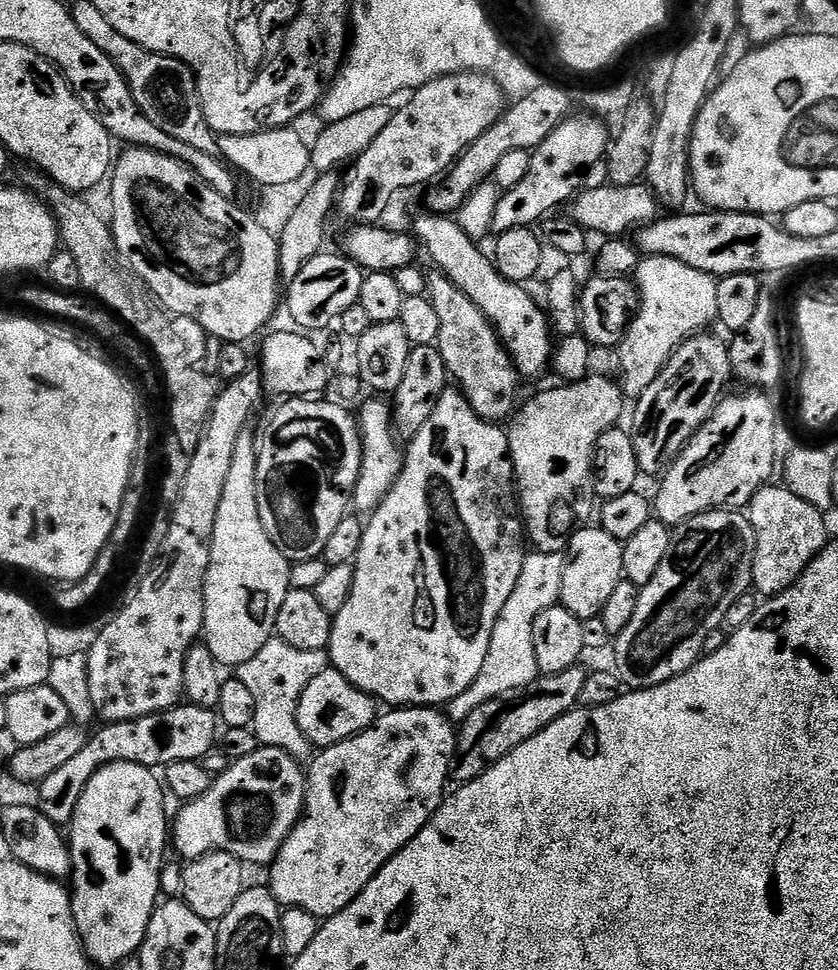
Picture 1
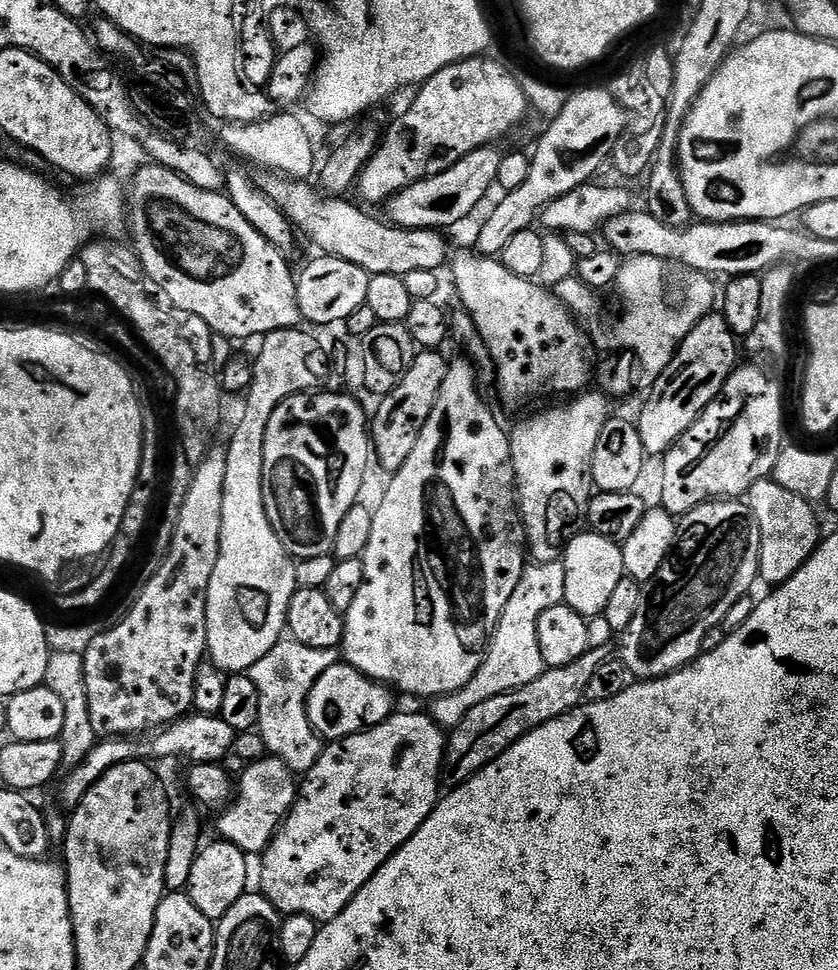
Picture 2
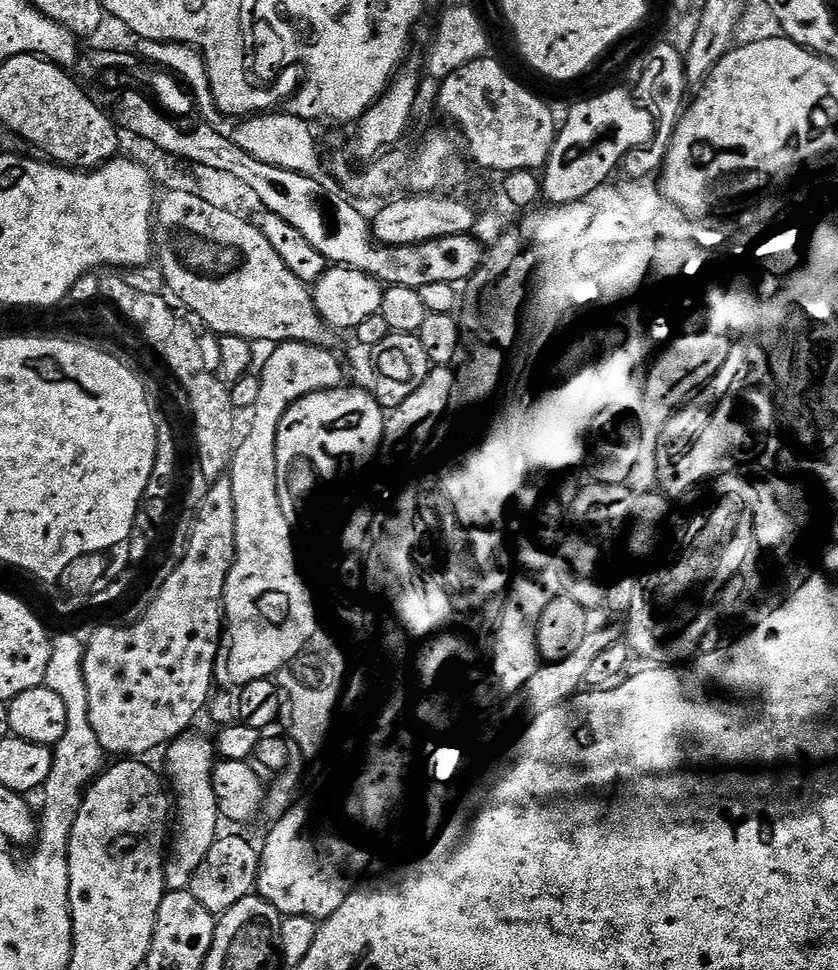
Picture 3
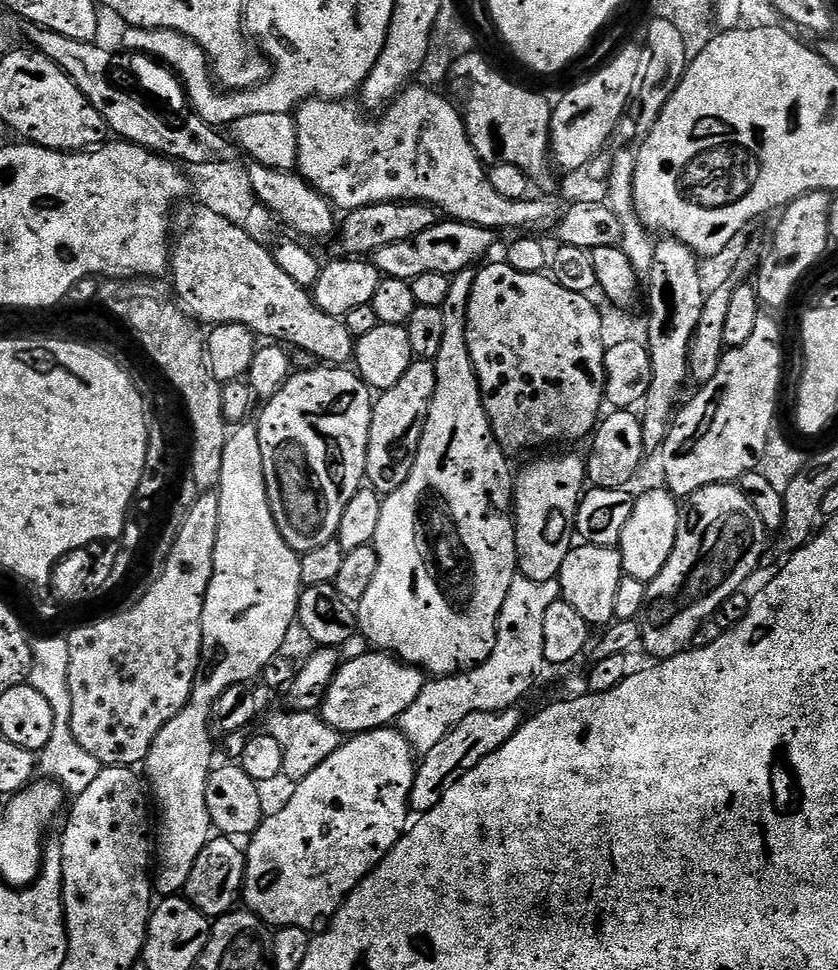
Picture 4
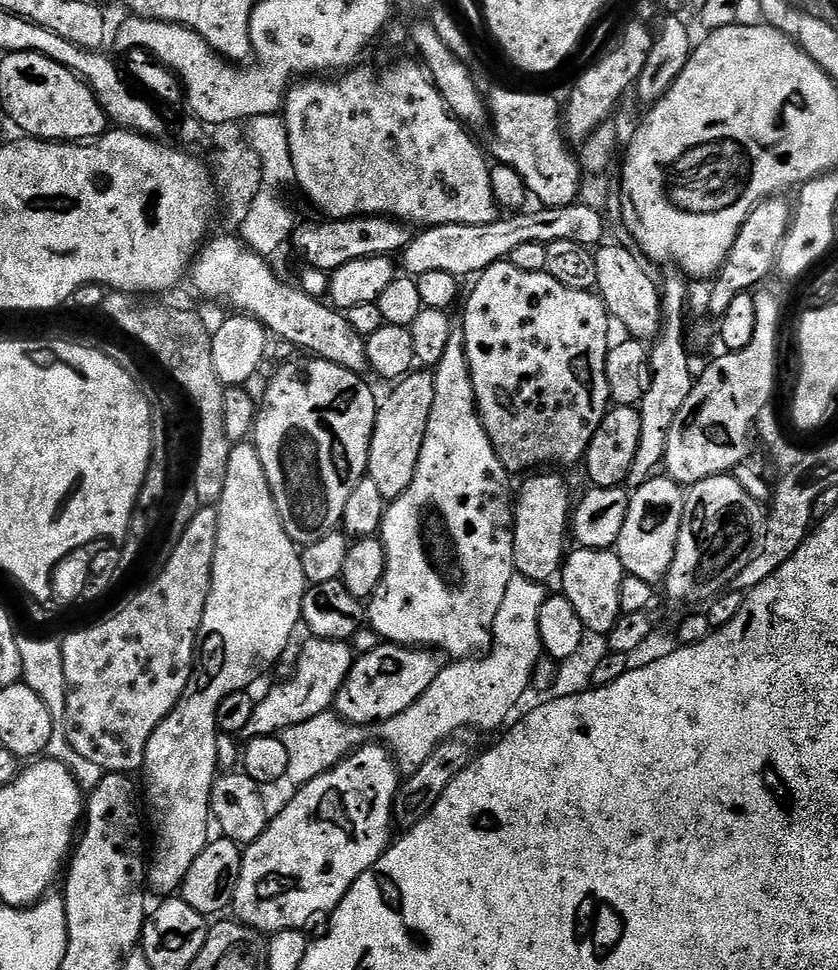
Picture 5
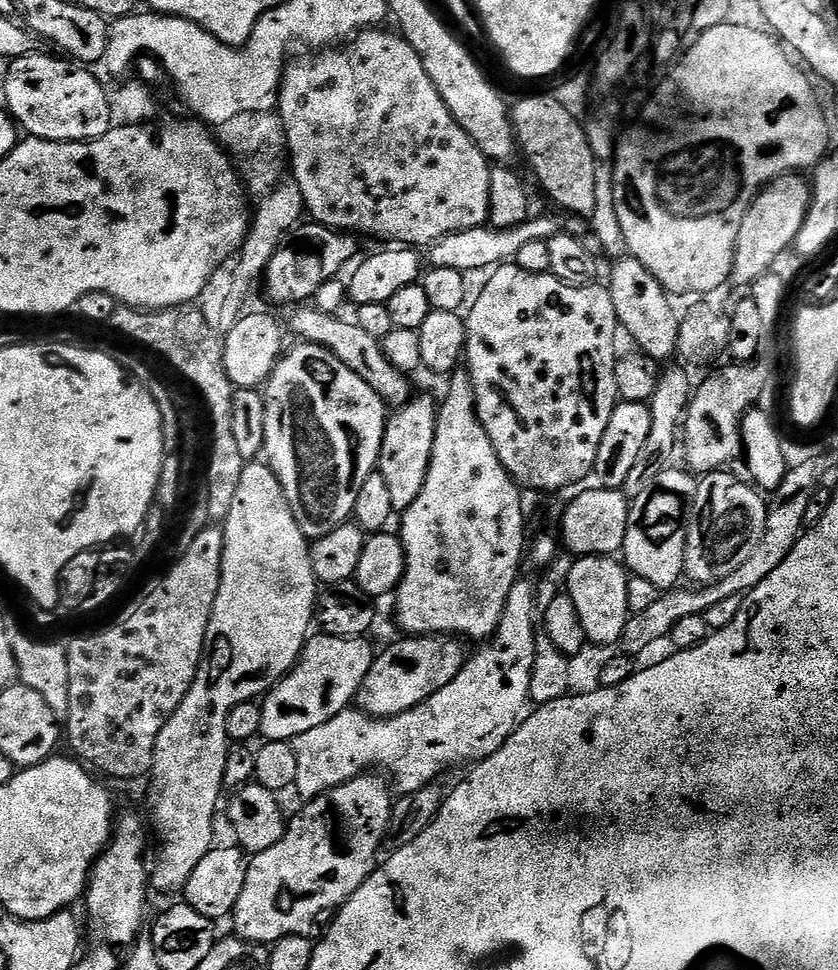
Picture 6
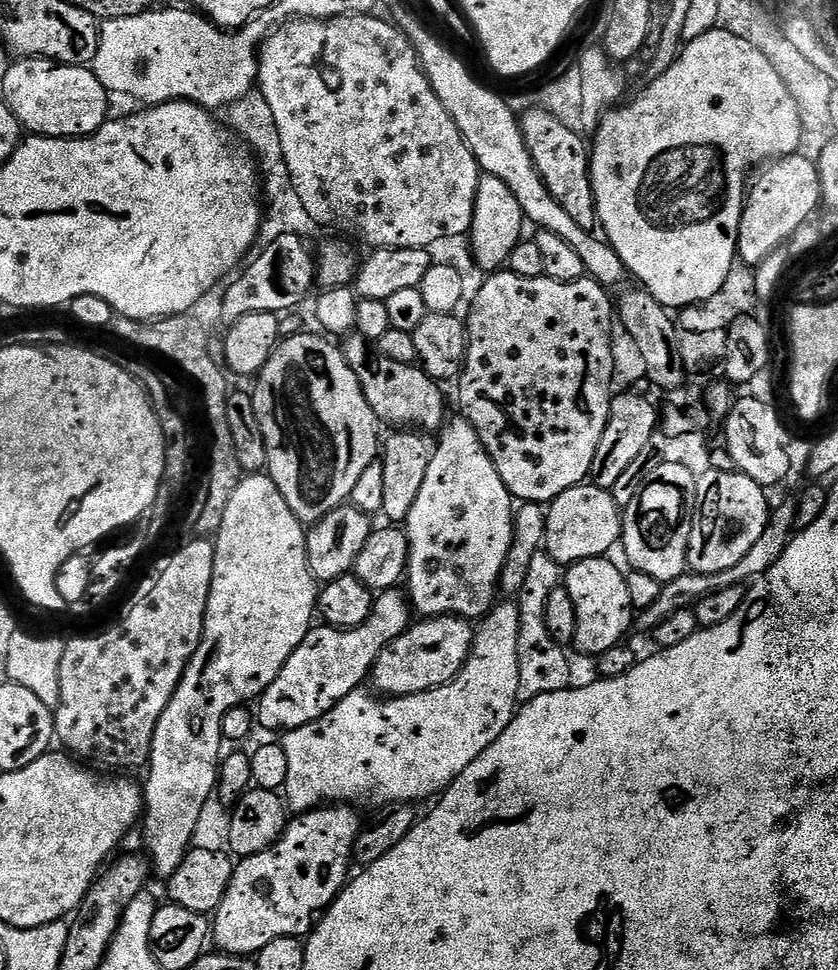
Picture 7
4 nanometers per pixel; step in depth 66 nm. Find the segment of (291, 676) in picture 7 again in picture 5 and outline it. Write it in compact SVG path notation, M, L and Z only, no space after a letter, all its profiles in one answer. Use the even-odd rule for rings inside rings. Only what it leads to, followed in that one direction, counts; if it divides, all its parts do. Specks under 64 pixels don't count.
M308 638L300 652L300 661L296 664L296 673L293 674L292 680L278 685L269 694L268 700L261 699L258 704L259 711L276 712L277 729L280 730L292 728L295 724L301 724L329 711L335 705L336 695L342 690L354 663L354 652L348 647L342 640Z

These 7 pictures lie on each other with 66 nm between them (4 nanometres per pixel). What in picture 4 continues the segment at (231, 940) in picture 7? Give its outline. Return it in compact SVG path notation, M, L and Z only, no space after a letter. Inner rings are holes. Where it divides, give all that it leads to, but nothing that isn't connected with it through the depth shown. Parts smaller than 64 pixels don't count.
M389 726L386 728L375 728L369 732L355 733L351 738L345 739L340 747L335 748L325 760L314 770L310 770L310 774L306 774L306 778L302 778L293 788L292 797L277 810L276 813L265 815L261 820L258 830L253 832L246 844L246 867L244 869L244 891L242 893L242 900L247 911L259 916L265 924L275 926L277 929L281 928L307 928L313 927L312 923L315 920L331 918L335 916L336 911L339 910L340 905L352 891L359 886L360 881L364 879L368 873L379 866L388 856L388 851L397 844L398 841L404 837L406 829L409 827L410 819L410 805L408 799L412 793L414 786L414 778L416 777L416 770L418 767L417 757L414 755L414 749L404 737L403 732L397 730L395 727Z

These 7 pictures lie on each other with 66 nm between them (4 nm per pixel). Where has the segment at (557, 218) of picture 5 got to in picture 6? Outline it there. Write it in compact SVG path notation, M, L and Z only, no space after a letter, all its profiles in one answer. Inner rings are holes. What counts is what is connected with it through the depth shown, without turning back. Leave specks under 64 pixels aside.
M540 216L537 220L528 218L525 222L516 224L512 228L494 229L485 226L471 228L465 232L452 232L449 236L443 236L441 240L437 240L427 249L426 260L431 267L449 268L465 274L476 272L479 268L492 270L505 262L515 261L518 250L522 250L522 246L526 246L526 242L548 240L557 235L557 232L555 222L548 216Z

